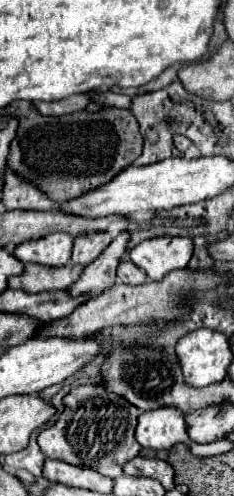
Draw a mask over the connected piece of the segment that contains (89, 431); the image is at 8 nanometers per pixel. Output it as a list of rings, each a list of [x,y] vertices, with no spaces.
[[[77,386],[63,398],[63,412],[57,422],[41,430],[37,442],[47,458],[63,460],[73,466],[93,468],[103,476],[117,478],[123,474],[123,464],[135,458],[141,446],[135,442],[135,426],[139,410],[123,402],[117,394],[101,386]]]

